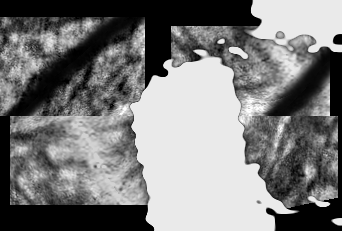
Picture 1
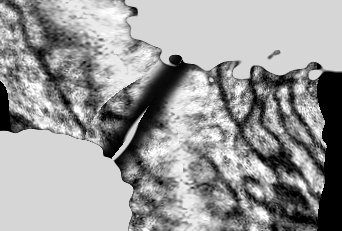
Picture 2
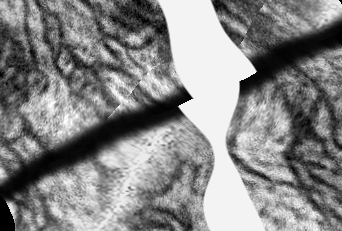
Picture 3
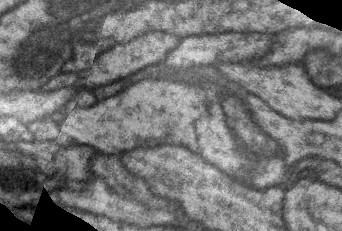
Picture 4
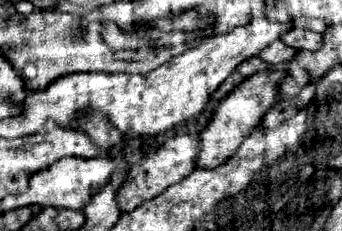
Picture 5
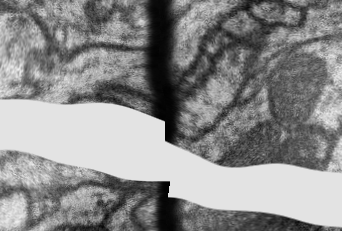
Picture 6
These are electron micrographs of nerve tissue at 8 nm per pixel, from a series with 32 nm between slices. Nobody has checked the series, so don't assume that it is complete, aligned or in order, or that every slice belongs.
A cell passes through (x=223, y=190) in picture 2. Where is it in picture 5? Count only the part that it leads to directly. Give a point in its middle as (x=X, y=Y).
(x=279, y=52)

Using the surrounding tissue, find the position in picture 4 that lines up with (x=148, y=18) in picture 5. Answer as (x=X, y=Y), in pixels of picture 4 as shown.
(x=149, y=202)

